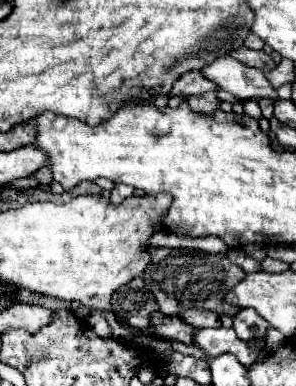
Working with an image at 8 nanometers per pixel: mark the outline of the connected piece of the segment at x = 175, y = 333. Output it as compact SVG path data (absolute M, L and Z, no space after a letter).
M157 311L157 313L153 313L149 319L151 319L151 327L149 327L149 329L151 329L153 333L165 337L167 341L181 341L181 343L187 343L187 345L191 343L195 329L193 329L191 325L183 323L177 315L167 317L167 315L161 315L161 313Z

